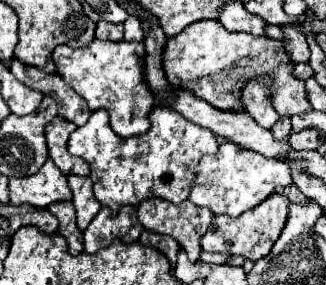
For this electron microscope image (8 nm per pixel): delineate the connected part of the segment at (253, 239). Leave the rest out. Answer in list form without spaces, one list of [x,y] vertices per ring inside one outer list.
[[[272,193],[264,203],[260,203],[260,207],[254,207],[252,211],[246,211],[236,219],[228,219],[228,215],[216,215],[210,229],[202,237],[202,249],[210,253],[242,255],[250,261],[258,261],[270,253],[274,241],[280,237],[280,231],[284,229],[286,217],[288,217],[288,201],[284,199],[284,195]]]

